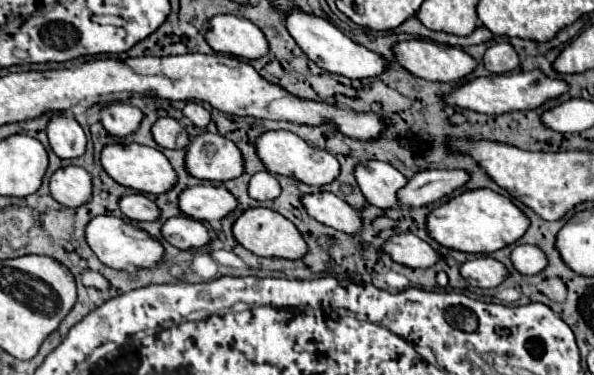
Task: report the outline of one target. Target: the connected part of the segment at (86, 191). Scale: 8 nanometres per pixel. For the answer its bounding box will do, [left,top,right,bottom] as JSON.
[49,166,91,208]

